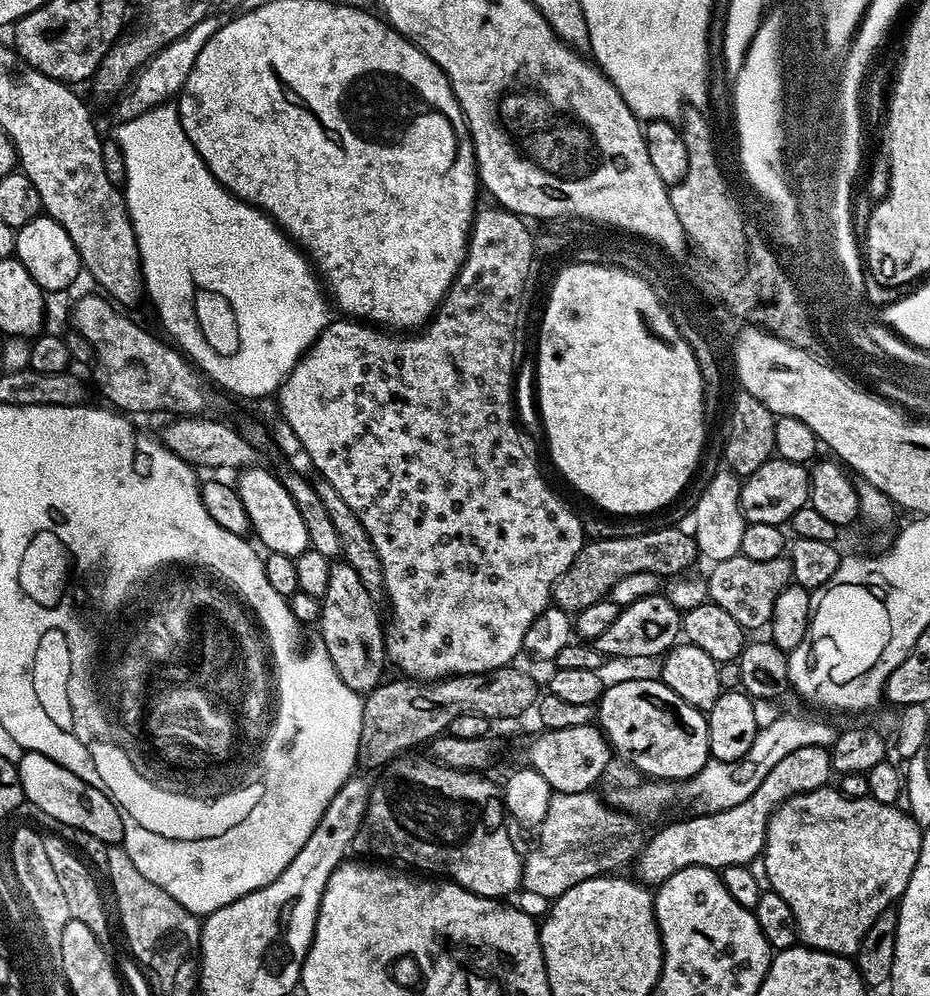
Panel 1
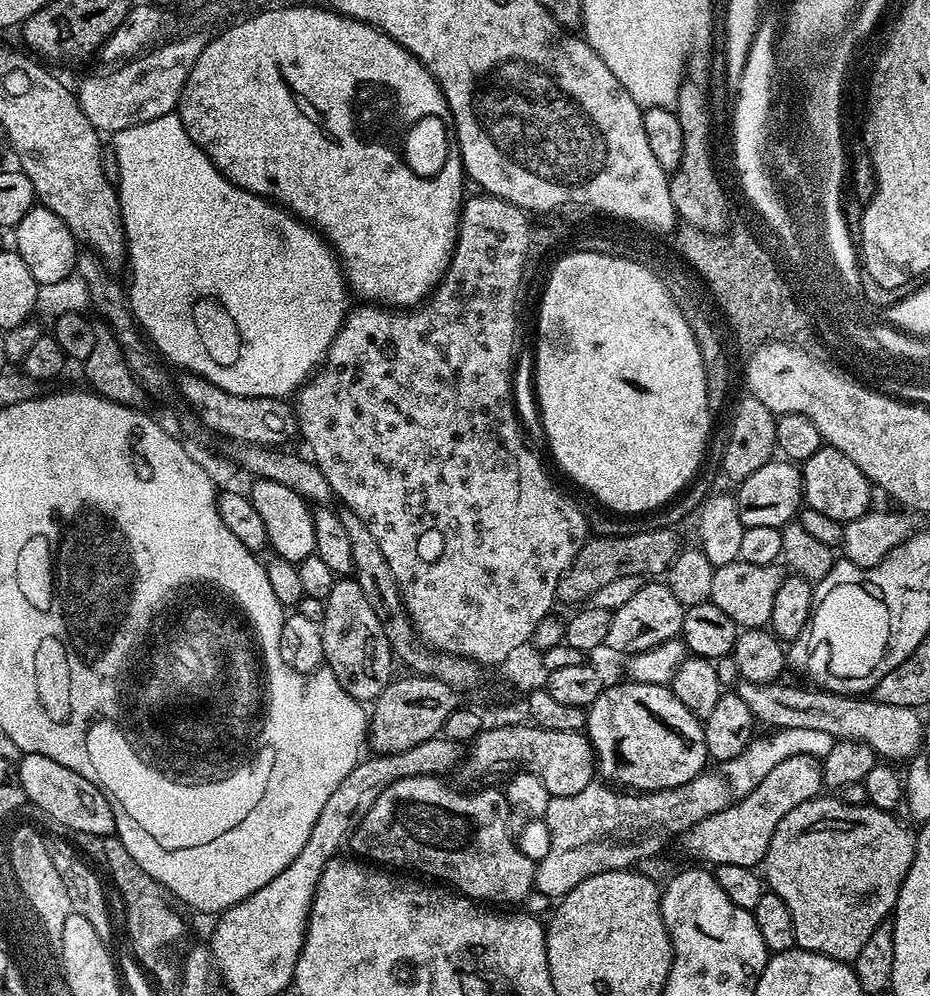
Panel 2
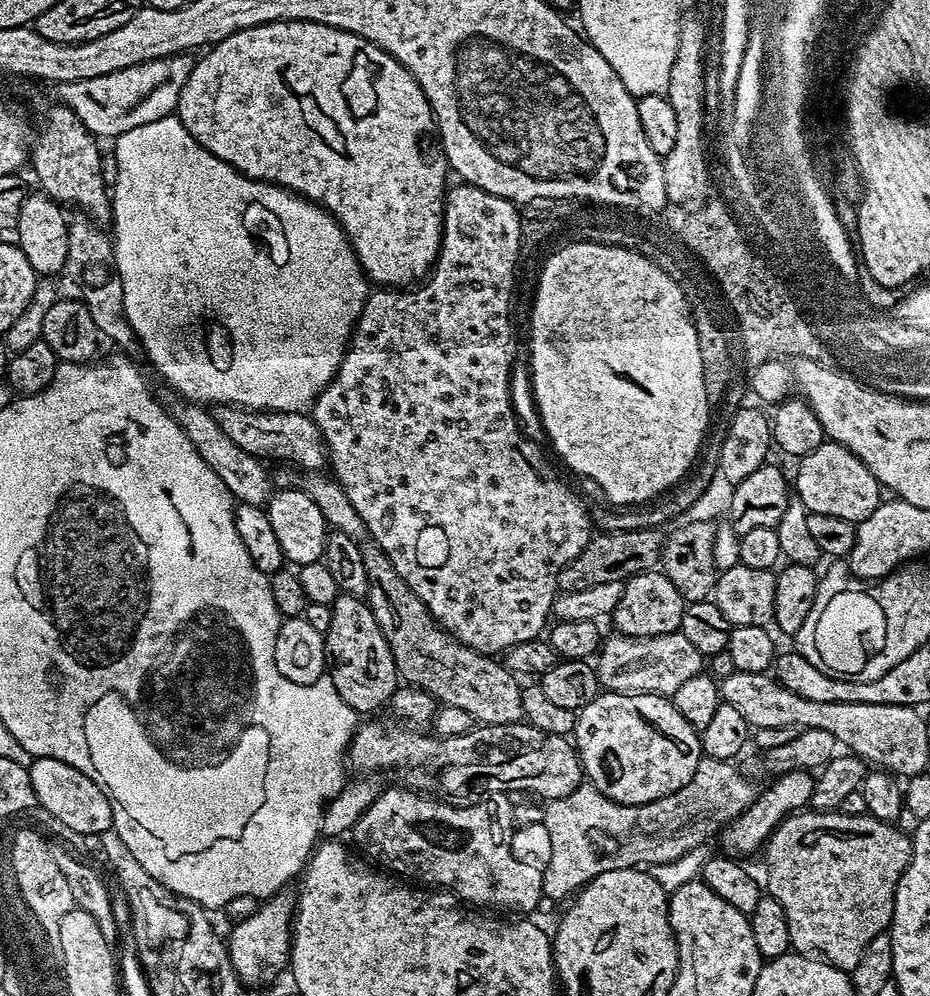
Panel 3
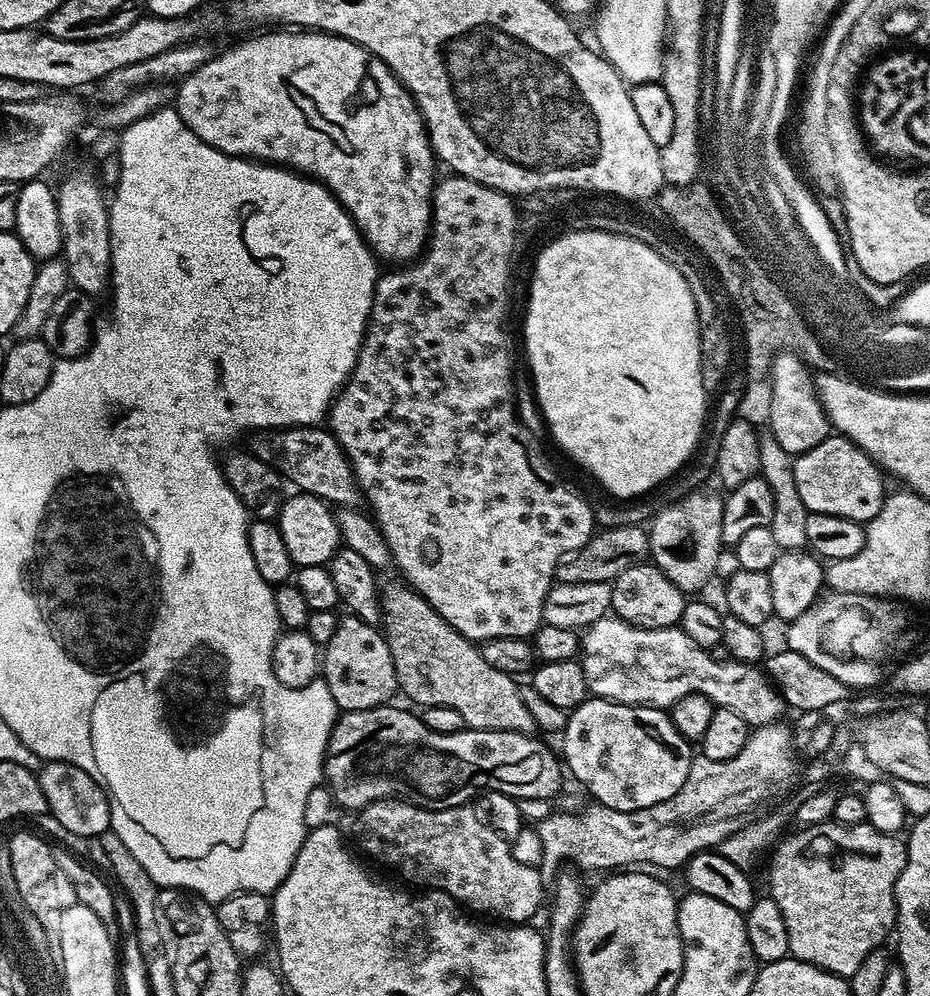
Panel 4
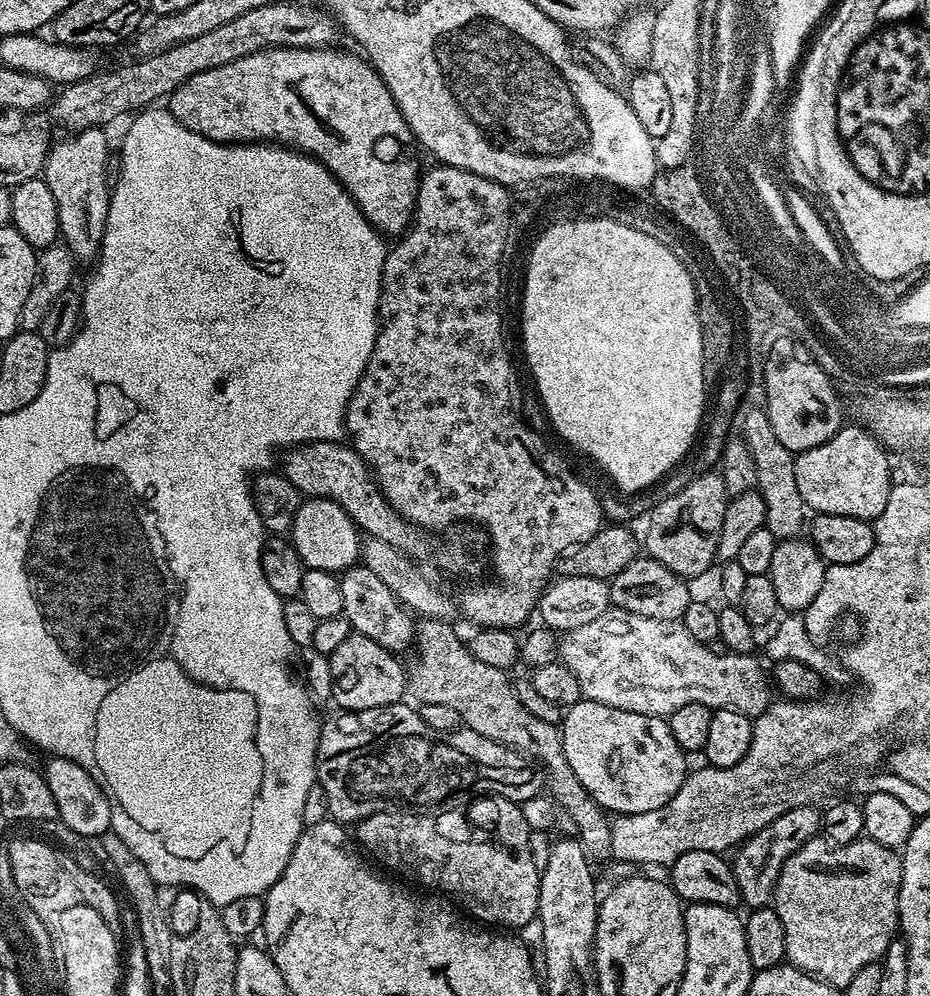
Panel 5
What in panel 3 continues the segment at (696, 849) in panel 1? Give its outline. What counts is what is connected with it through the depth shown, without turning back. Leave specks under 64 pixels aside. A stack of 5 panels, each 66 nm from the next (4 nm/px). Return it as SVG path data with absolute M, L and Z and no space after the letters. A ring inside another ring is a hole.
M794 769L792 772L777 775L772 780L773 784L763 793L757 795L752 805L742 810L740 816L734 817L729 824L724 825L718 833L718 840L724 843L723 851L736 858L745 858L751 852L756 852L767 845L772 837L772 831L776 829L788 816L807 809L812 803L814 786L816 781L811 771Z

